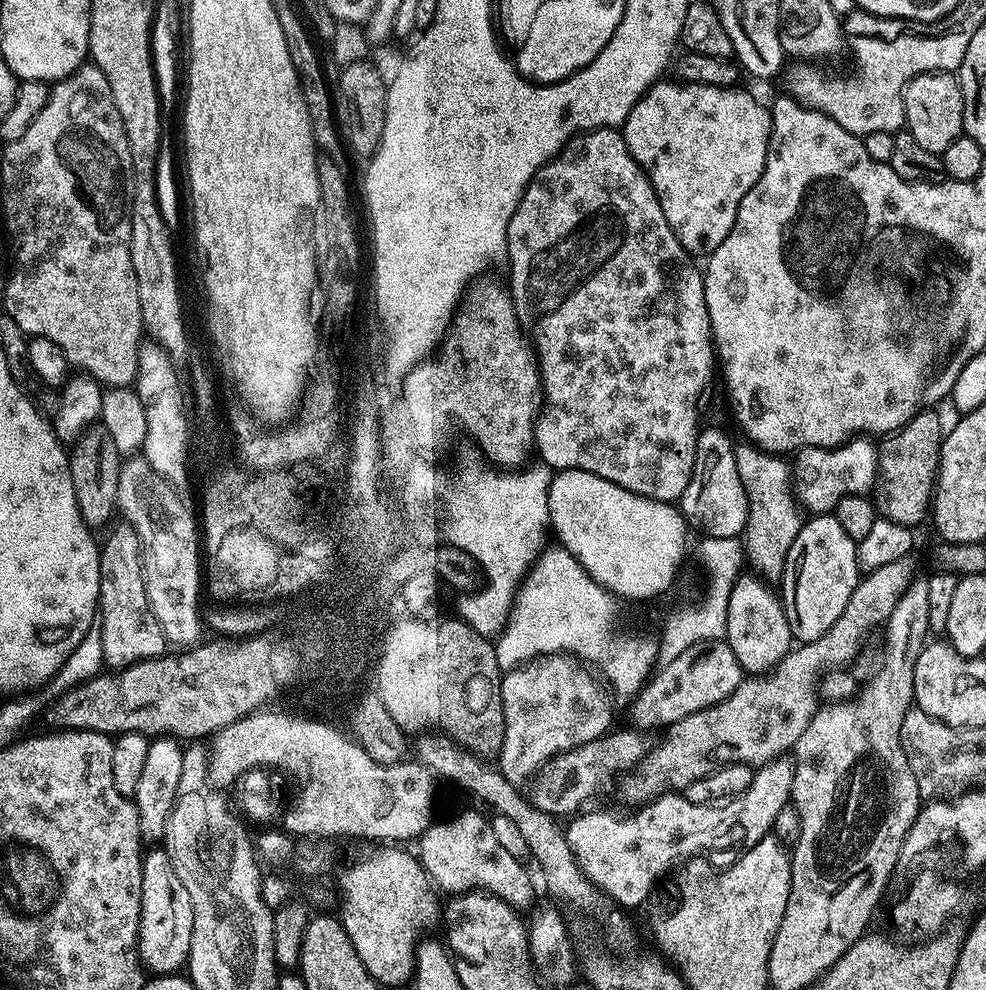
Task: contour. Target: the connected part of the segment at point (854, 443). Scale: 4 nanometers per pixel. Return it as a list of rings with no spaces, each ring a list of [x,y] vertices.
[[[853,438],[834,448],[800,449],[794,460],[794,476],[798,481],[798,498],[809,513],[831,513],[842,498],[862,496],[877,487],[880,457],[877,445],[868,440],[871,439]]]

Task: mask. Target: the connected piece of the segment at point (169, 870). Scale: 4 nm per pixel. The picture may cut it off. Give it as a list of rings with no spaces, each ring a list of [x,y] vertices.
[[[152,846],[144,852],[142,862],[142,910],[140,911],[140,938],[138,955],[141,964],[152,974],[176,974],[188,963],[190,934],[194,934],[194,906],[190,906],[190,893],[182,886],[174,865],[164,853],[163,847]]]

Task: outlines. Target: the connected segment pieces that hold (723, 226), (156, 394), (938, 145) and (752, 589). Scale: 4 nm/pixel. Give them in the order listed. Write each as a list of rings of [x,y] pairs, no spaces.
[[[657,82],[632,107],[624,119],[623,147],[638,162],[654,186],[662,214],[674,230],[685,252],[711,254],[726,242],[736,221],[738,206],[758,182],[766,166],[768,143],[772,133],[772,114],[752,96],[741,90],[715,88],[705,84],[664,84]]]
[[[153,349],[141,353],[134,381],[134,391],[146,417],[147,432],[141,453],[161,481],[169,487],[182,488],[188,482],[188,422],[182,410],[178,376],[169,362],[171,359],[161,349]]]
[[[937,70],[914,76],[904,88],[906,130],[925,150],[943,153],[964,131],[964,103],[959,79],[951,71]]]
[[[741,574],[734,582],[726,614],[725,634],[730,650],[734,650],[734,658],[738,658],[745,673],[763,674],[771,672],[776,663],[792,651],[794,641],[781,597],[777,593],[775,596],[759,575],[751,575]]]

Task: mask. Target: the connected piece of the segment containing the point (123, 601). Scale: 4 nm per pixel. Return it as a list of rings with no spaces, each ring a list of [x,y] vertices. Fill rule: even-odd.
[[[127,522],[118,524],[107,533],[109,536],[104,542],[102,540],[100,548],[98,627],[102,634],[104,663],[112,670],[128,668],[141,660],[161,657],[166,652],[164,631],[154,618],[152,607],[146,598],[140,539],[131,524]]]

